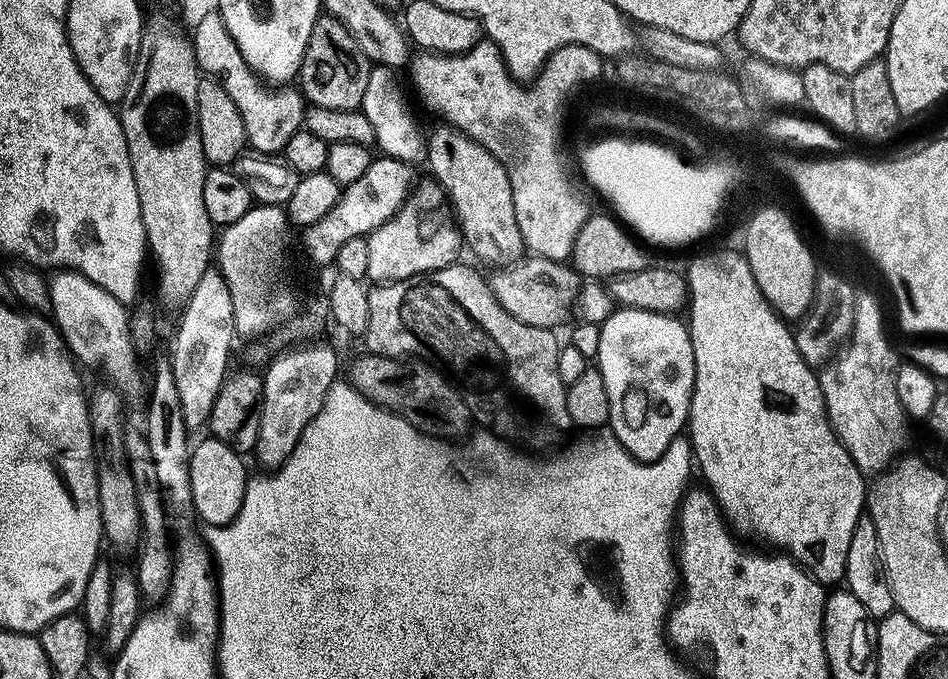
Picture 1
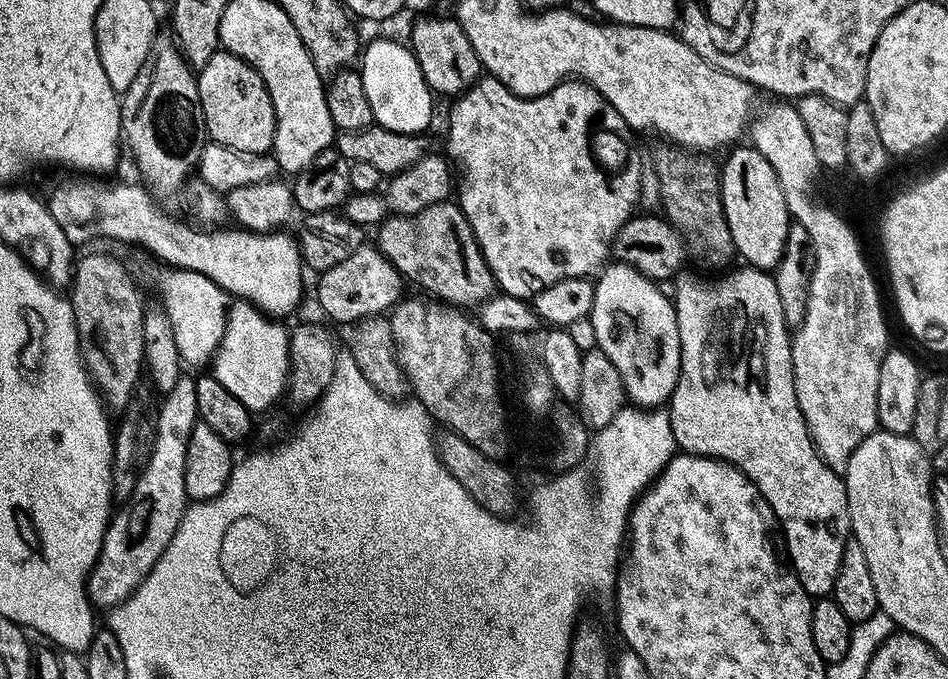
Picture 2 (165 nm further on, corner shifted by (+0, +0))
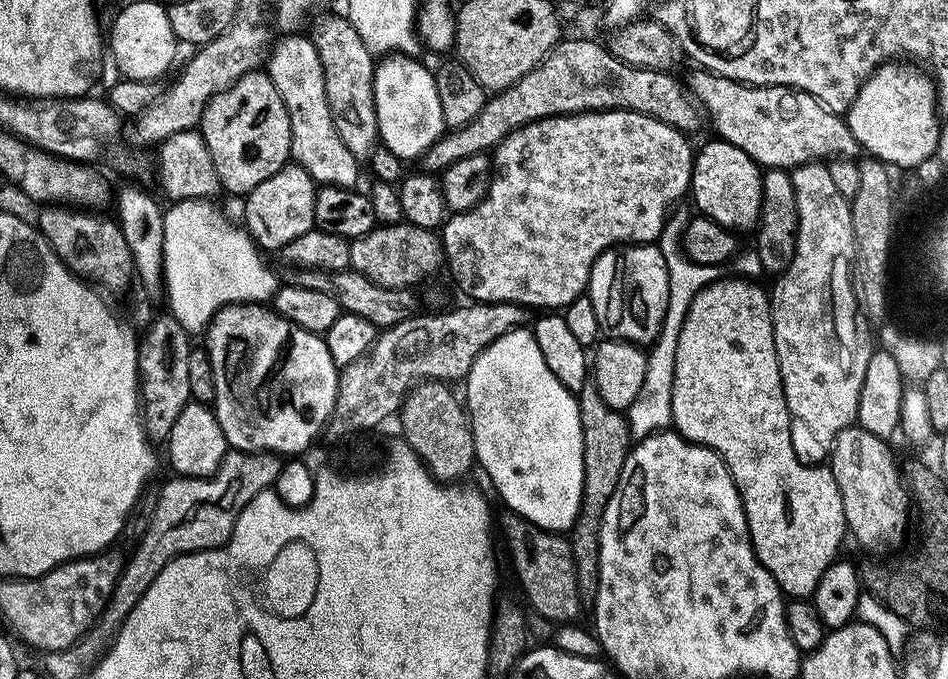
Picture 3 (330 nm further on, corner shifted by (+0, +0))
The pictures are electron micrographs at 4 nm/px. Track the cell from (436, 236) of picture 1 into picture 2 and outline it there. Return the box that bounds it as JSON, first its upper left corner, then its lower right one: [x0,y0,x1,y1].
[316,242,406,324]

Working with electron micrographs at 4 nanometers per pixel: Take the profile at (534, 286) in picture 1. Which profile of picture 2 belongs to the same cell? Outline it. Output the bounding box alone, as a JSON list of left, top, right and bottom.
[378,202,497,306]

